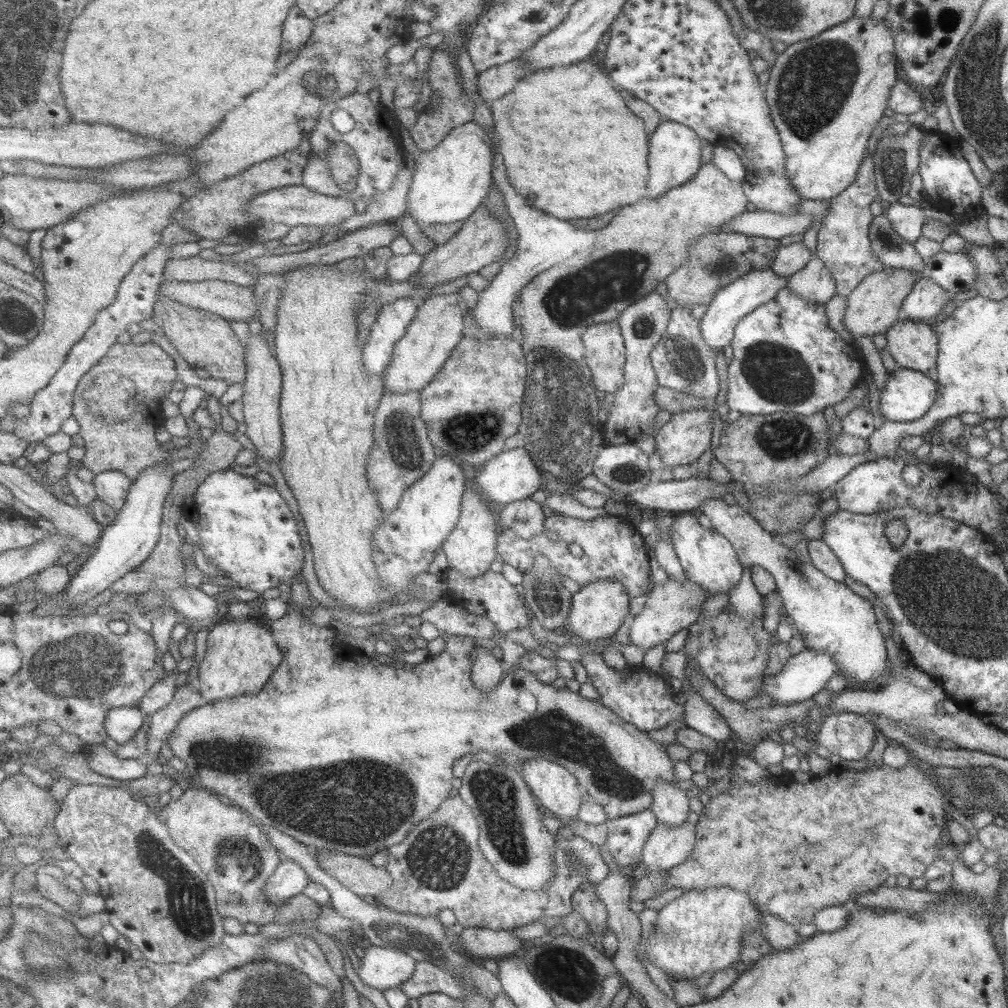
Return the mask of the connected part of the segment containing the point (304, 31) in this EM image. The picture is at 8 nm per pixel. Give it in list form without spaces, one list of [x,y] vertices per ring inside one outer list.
[[[294,6],[285,21],[283,52],[300,50],[312,37],[314,26],[314,20],[305,16],[301,7]]]

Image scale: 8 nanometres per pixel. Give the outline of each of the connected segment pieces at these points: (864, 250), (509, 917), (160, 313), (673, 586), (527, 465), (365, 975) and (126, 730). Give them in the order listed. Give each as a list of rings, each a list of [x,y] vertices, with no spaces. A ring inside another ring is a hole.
[[[879,122],[878,127],[869,135],[866,153],[858,168],[855,180],[837,196],[827,200],[828,210],[821,218],[820,228],[817,232],[815,254],[817,258],[821,259],[821,262],[825,263],[832,274],[836,282],[835,294],[837,296],[847,297],[864,276],[881,268],[880,262],[874,258],[870,251],[867,229],[869,221],[873,217],[869,213],[869,204],[878,195],[872,156],[884,128],[885,124]]]
[[[461,796],[450,797],[441,810],[436,810],[423,824],[417,824],[405,842],[389,847],[384,867],[394,881],[388,891],[372,900],[395,912],[423,917],[437,916],[441,910],[450,909],[458,919],[457,924],[464,929],[512,931],[537,921],[540,916],[566,917],[574,913],[573,895],[582,883],[598,883],[607,876],[607,864],[599,856],[597,846],[576,832],[569,838],[557,837],[555,859],[558,867],[552,882],[544,890],[523,890],[501,878],[487,862],[479,848],[479,828],[473,814],[473,808]],[[439,842],[445,850],[439,850]],[[571,851],[587,868],[587,875],[572,867],[567,858]]]
[[[160,296],[153,321],[163,330],[162,335],[175,345],[175,350],[181,353],[183,360],[197,367],[201,360],[201,369],[209,370],[213,378],[222,379],[228,384],[247,382],[248,363],[245,362],[247,348],[241,346],[227,319],[207,310],[193,309],[185,304],[173,302],[167,296]]]
[[[667,579],[662,584],[652,585],[647,595],[643,610],[630,619],[628,628],[629,644],[639,646],[643,652],[665,643],[672,634],[692,625],[700,617],[701,604],[707,600],[708,592],[687,579],[682,583]]]
[[[525,447],[504,450],[486,463],[486,468],[471,478],[471,483],[486,496],[496,508],[504,507],[516,500],[525,500],[535,492],[543,490],[545,475],[532,454]]]
[[[373,944],[360,957],[357,974],[365,984],[381,992],[407,982],[418,965],[413,955],[404,950]]]
[[[122,706],[111,709],[105,721],[108,735],[117,743],[129,742],[145,722],[145,713],[139,707]]]

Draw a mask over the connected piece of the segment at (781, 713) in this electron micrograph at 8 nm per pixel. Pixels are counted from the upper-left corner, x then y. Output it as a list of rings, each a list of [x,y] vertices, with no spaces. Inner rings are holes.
[[[686,662],[686,667],[684,668],[684,674],[685,674],[685,678],[687,678],[687,682],[689,683],[690,688],[692,688],[692,690],[694,690],[699,696],[701,696],[701,698],[704,698],[704,700],[708,702],[708,705],[712,706],[723,717],[723,720],[725,720],[731,732],[733,732],[733,734],[735,734],[735,736],[737,736],[737,738],[739,738],[739,740],[743,742],[743,744],[749,744],[749,746],[755,746],[759,741],[762,741],[763,739],[776,736],[776,734],[778,733],[778,730],[780,730],[780,728],[782,728],[782,726],[784,726],[786,722],[790,722],[790,720],[797,720],[798,718],[803,718],[808,713],[808,708],[803,703],[791,703],[790,705],[783,705],[783,706],[766,705],[765,707],[761,707],[761,708],[748,709],[748,708],[745,708],[743,704],[741,704],[740,702],[727,698],[703,673],[696,673],[695,671],[690,671],[690,668],[687,667],[687,662]]]

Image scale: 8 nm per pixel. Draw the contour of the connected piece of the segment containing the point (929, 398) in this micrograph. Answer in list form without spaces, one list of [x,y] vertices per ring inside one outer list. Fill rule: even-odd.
[[[897,367],[879,391],[879,408],[884,420],[914,422],[935,400],[937,384],[917,370]]]

